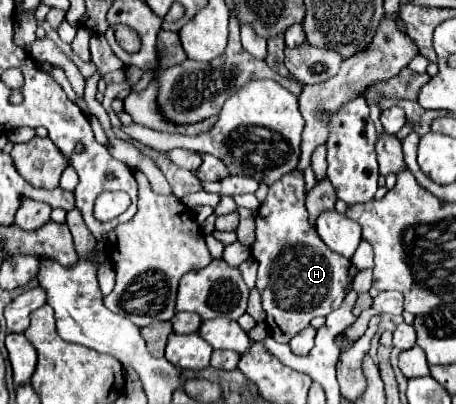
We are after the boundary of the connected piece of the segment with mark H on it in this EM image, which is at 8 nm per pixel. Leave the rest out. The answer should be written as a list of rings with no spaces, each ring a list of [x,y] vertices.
[[[292,170],[268,188],[266,202],[258,208],[258,218],[256,218],[256,242],[252,246],[252,256],[258,262],[256,288],[262,296],[262,308],[268,314],[266,324],[276,342],[290,342],[304,326],[310,324],[312,318],[328,316],[332,310],[336,310],[342,304],[352,284],[348,272],[350,260],[344,260],[344,256],[338,256],[320,240],[314,226],[310,226],[308,222],[304,198],[306,198],[304,176],[300,170]]]

